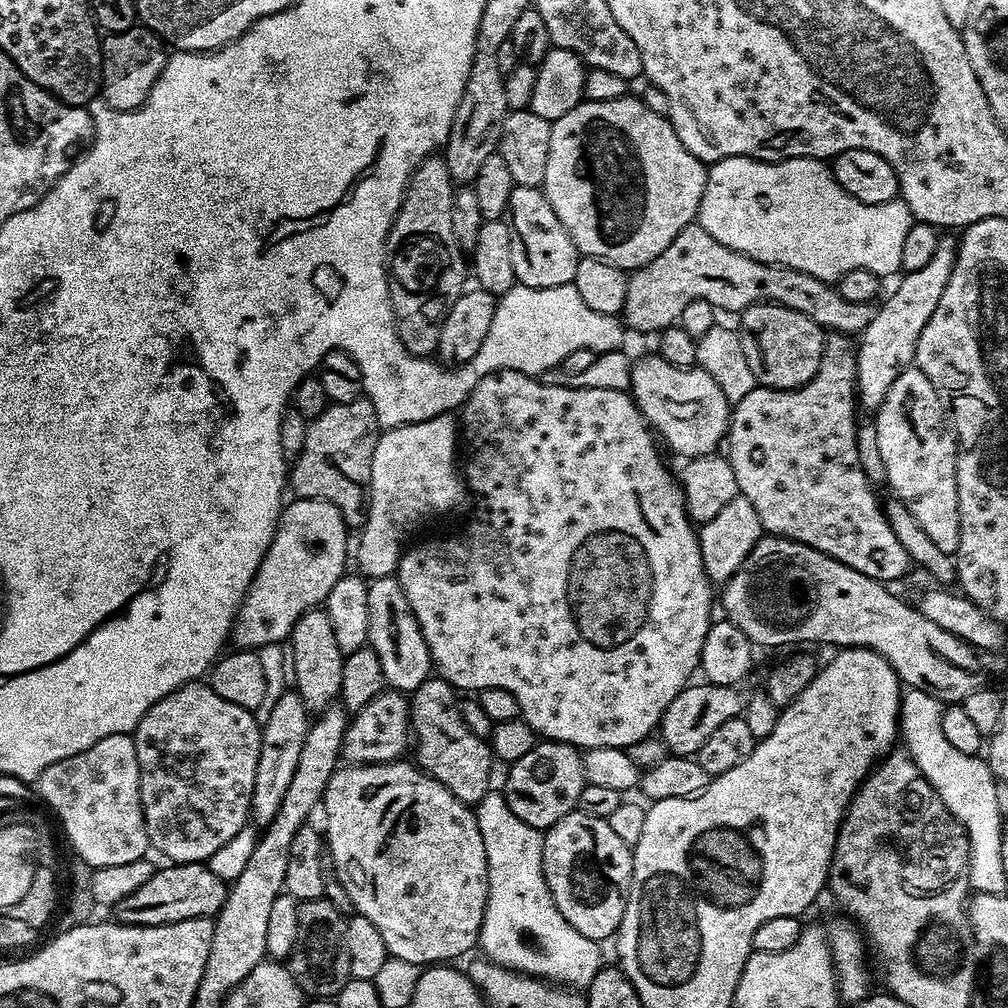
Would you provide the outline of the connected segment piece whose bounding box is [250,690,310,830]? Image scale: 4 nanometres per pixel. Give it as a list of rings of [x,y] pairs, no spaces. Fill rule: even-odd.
[[[286,690],[282,694],[282,698],[278,698],[274,702],[274,707],[270,709],[270,718],[266,718],[262,722],[260,729],[260,753],[258,754],[258,774],[254,774],[254,794],[252,795],[252,806],[250,809],[250,820],[257,829],[263,830],[267,828],[268,823],[274,818],[274,814],[278,814],[278,806],[282,806],[282,798],[286,798],[286,789],[290,786],[291,779],[294,778],[294,769],[298,767],[298,758],[302,754],[302,745],[306,743],[306,734],[310,723],[310,714],[306,710],[302,698],[294,690]]]

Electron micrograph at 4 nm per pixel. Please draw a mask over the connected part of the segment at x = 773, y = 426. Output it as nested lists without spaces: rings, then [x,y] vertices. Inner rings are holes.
[[[828,332],[824,356],[810,382],[800,388],[754,387],[734,404],[726,437],[726,455],[734,466],[740,495],[746,497],[758,513],[765,533],[785,536],[810,546],[854,570],[881,582],[893,582],[910,569],[902,542],[894,538],[890,522],[886,522],[881,501],[876,501],[874,486],[866,478],[858,462],[856,429],[856,350],[851,335]]]

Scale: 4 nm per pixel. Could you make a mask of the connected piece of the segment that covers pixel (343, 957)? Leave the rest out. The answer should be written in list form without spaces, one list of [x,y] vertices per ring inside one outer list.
[[[305,900],[298,907],[298,938],[294,938],[292,954],[286,961],[286,967],[296,979],[296,985],[308,998],[335,998],[342,986],[353,979],[350,968],[350,951],[346,946],[347,919],[326,900]]]

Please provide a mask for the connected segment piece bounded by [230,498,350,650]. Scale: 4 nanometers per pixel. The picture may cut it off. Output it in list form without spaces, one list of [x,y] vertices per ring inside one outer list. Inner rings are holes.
[[[296,498],[293,501],[281,511],[272,545],[232,622],[230,640],[237,649],[258,650],[267,644],[287,641],[294,622],[310,609],[323,605],[330,590],[334,590],[334,582],[345,575],[343,558],[350,532],[340,511],[325,500]]]

